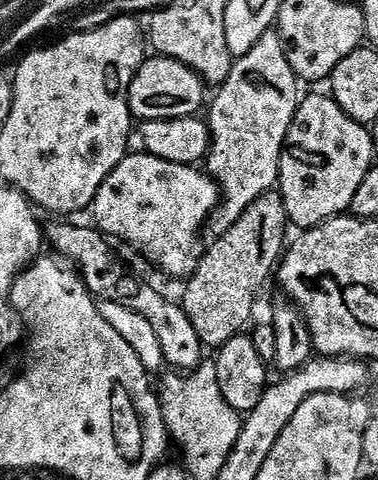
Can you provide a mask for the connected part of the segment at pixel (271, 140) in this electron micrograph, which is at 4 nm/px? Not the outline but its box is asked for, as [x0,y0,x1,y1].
[205,30,301,233]

